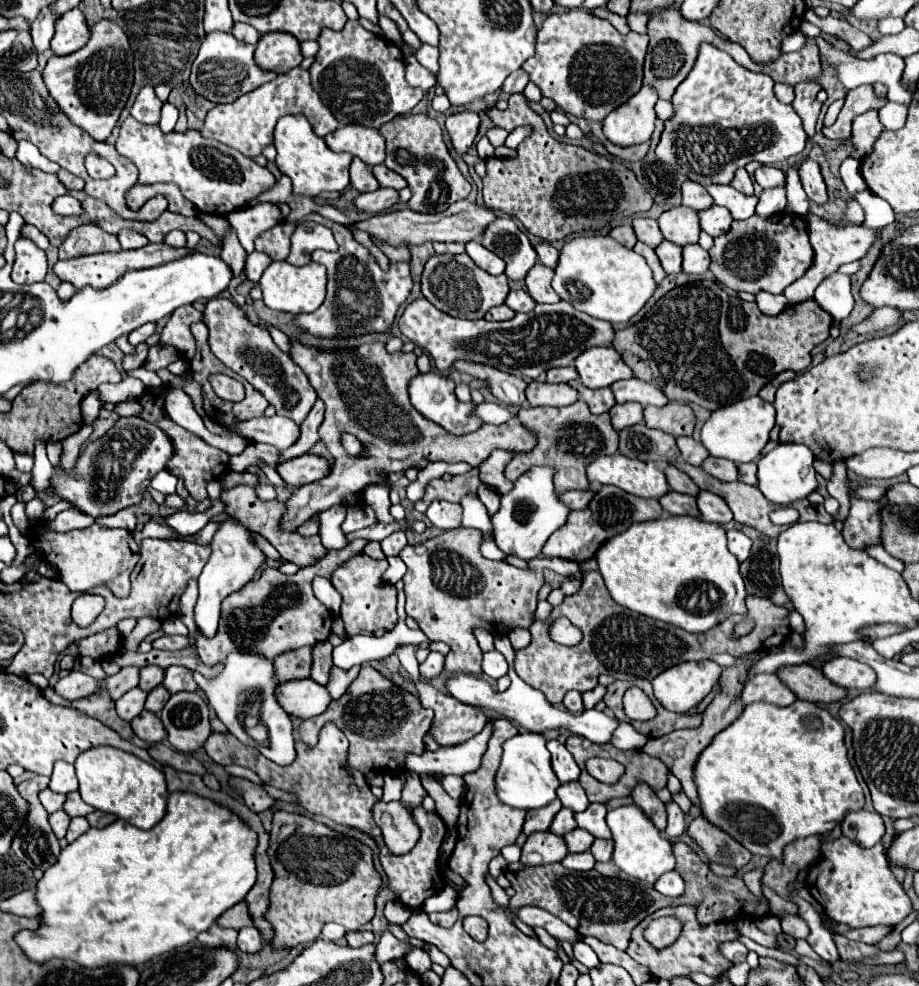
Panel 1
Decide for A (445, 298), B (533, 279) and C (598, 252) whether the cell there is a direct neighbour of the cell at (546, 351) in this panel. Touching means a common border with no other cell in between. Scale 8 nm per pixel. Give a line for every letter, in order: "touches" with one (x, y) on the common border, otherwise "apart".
A: touches (448, 313)
B: touches (548, 303)
C: touches (586, 312)

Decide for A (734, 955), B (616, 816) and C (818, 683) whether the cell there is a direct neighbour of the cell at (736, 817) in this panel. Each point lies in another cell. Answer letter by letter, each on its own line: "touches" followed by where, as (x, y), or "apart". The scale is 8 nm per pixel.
A: apart
B: apart
C: touches (807, 700)

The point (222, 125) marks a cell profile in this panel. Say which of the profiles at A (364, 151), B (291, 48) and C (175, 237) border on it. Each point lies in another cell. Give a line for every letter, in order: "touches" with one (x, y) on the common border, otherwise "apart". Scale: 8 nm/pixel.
A: touches (330, 132)
B: touches (289, 69)
C: apart

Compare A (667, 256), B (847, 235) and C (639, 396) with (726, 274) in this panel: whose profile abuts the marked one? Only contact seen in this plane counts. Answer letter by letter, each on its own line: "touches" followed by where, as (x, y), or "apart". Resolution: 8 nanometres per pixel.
A: apart
B: touches (813, 255)
C: apart

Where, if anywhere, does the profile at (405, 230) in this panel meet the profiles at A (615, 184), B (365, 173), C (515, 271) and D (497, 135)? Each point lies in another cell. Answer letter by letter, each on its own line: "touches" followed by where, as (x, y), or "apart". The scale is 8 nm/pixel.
A: touches (488, 208)
B: apart
C: touches (487, 226)
D: apart

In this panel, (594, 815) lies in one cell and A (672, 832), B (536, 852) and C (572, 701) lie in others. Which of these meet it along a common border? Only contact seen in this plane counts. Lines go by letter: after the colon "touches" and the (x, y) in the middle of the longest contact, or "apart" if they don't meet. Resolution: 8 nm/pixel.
A: apart
B: apart
C: apart

